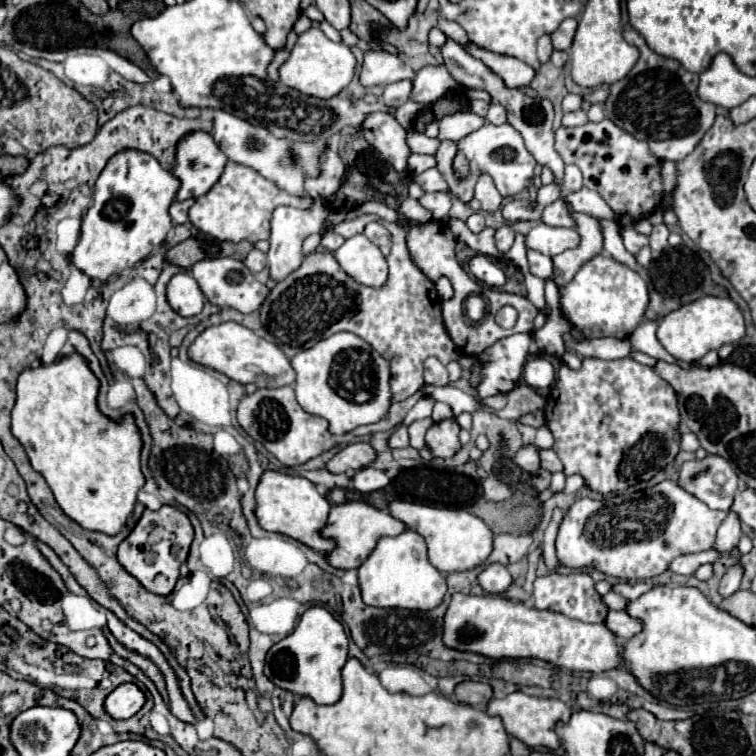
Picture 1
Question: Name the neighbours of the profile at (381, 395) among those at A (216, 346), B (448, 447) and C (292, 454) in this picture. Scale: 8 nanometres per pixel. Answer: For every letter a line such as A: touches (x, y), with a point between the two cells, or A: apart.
A: touches (293, 370)
B: apart
C: touches (328, 422)

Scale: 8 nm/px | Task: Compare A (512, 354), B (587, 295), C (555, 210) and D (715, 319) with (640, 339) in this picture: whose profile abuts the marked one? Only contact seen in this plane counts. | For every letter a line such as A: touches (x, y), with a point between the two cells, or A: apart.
A: apart
B: touches (636, 326)
C: apart
D: touches (665, 349)

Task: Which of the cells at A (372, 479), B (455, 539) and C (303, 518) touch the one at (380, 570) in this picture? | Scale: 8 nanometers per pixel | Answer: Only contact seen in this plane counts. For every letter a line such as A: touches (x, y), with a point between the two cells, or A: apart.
A: apart
B: touches (426, 550)
C: apart

